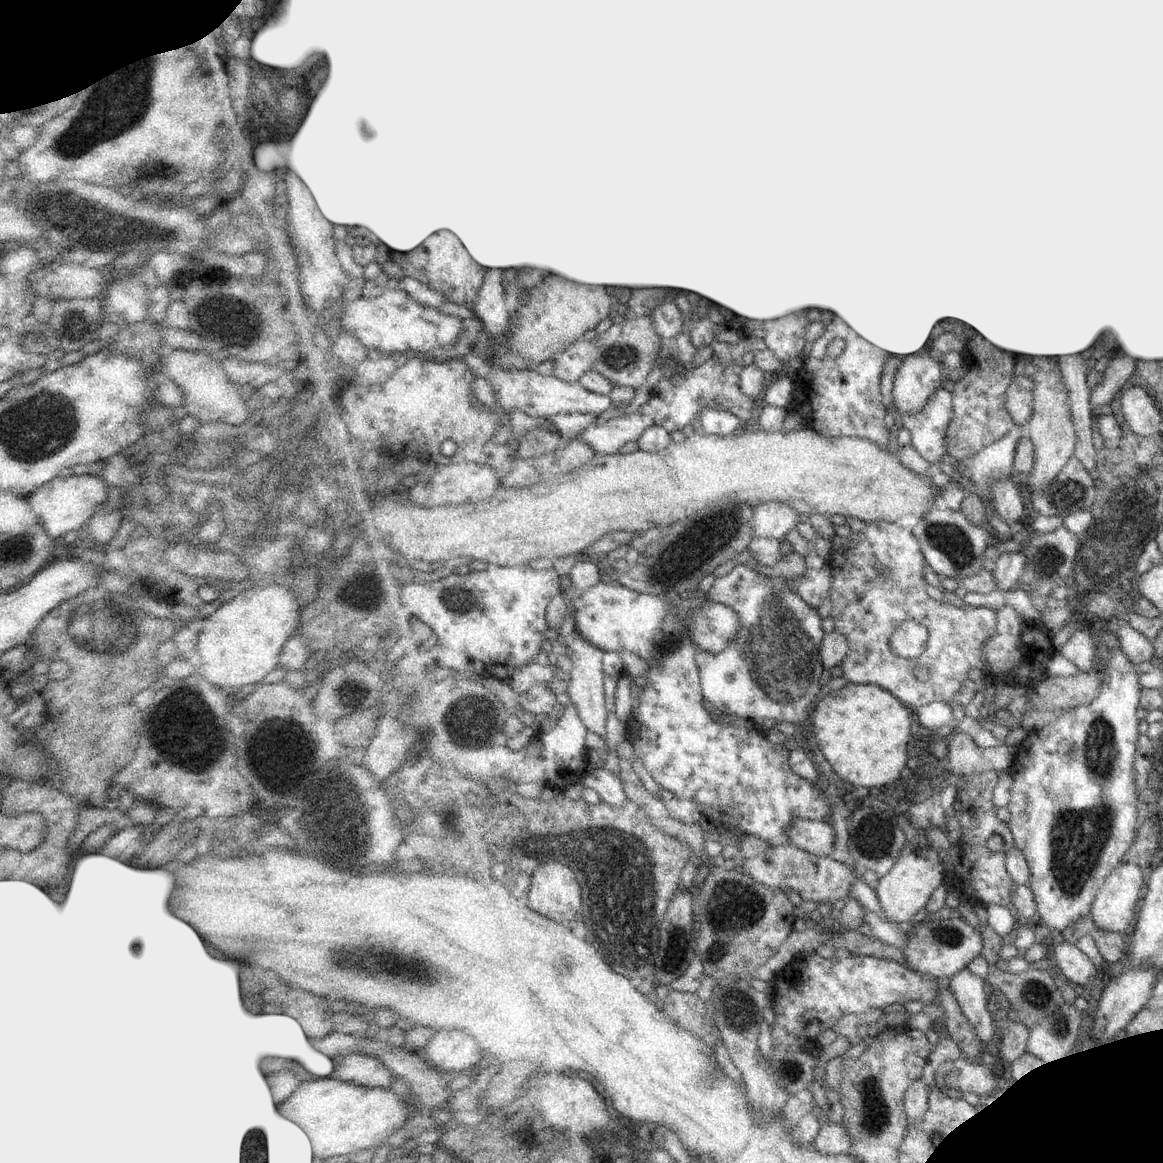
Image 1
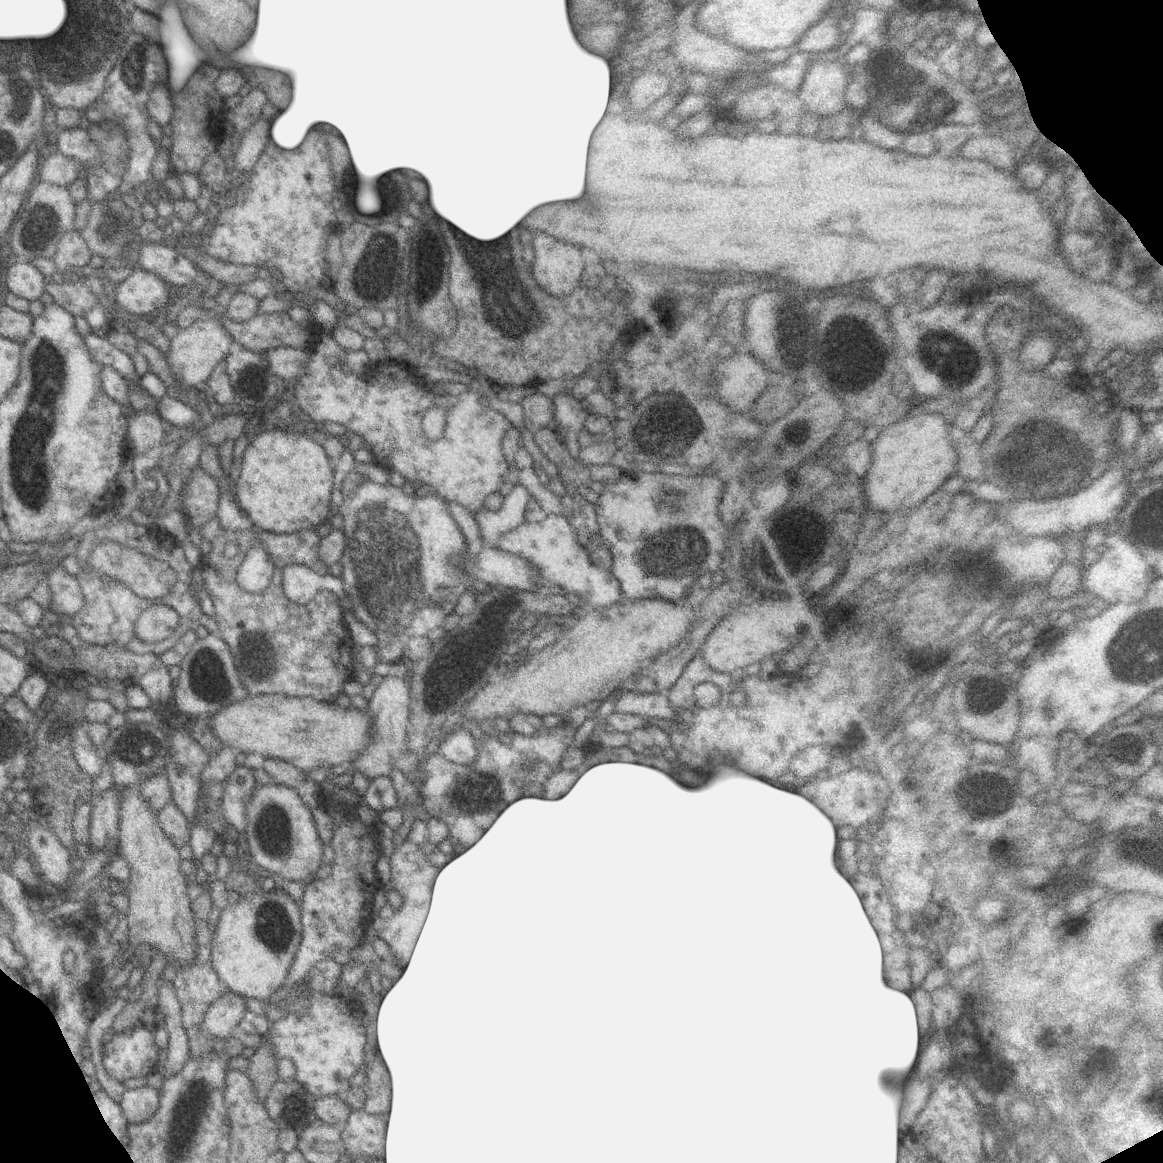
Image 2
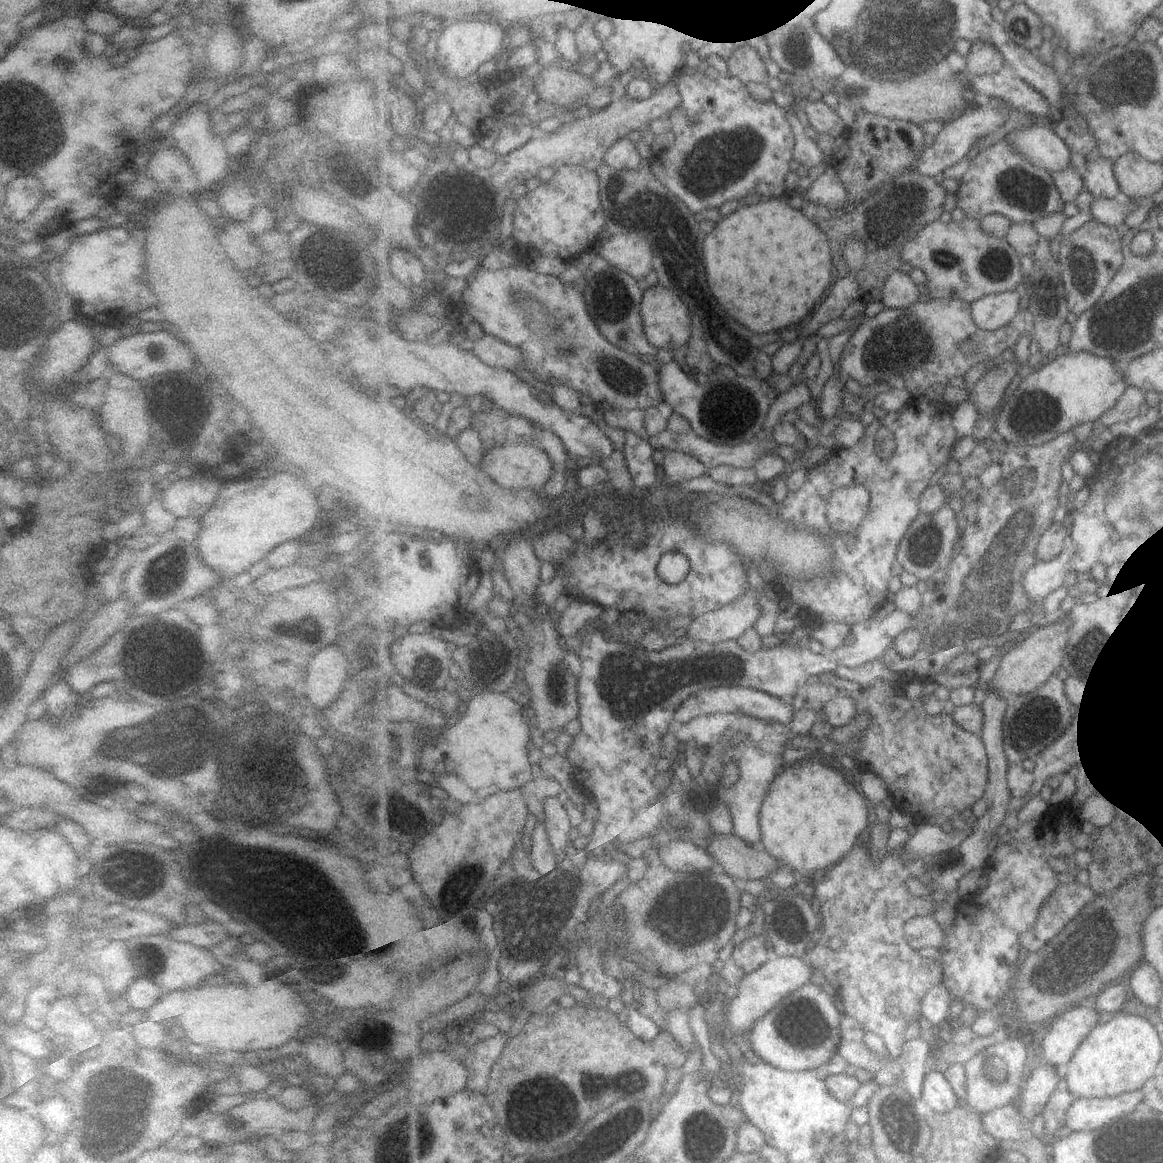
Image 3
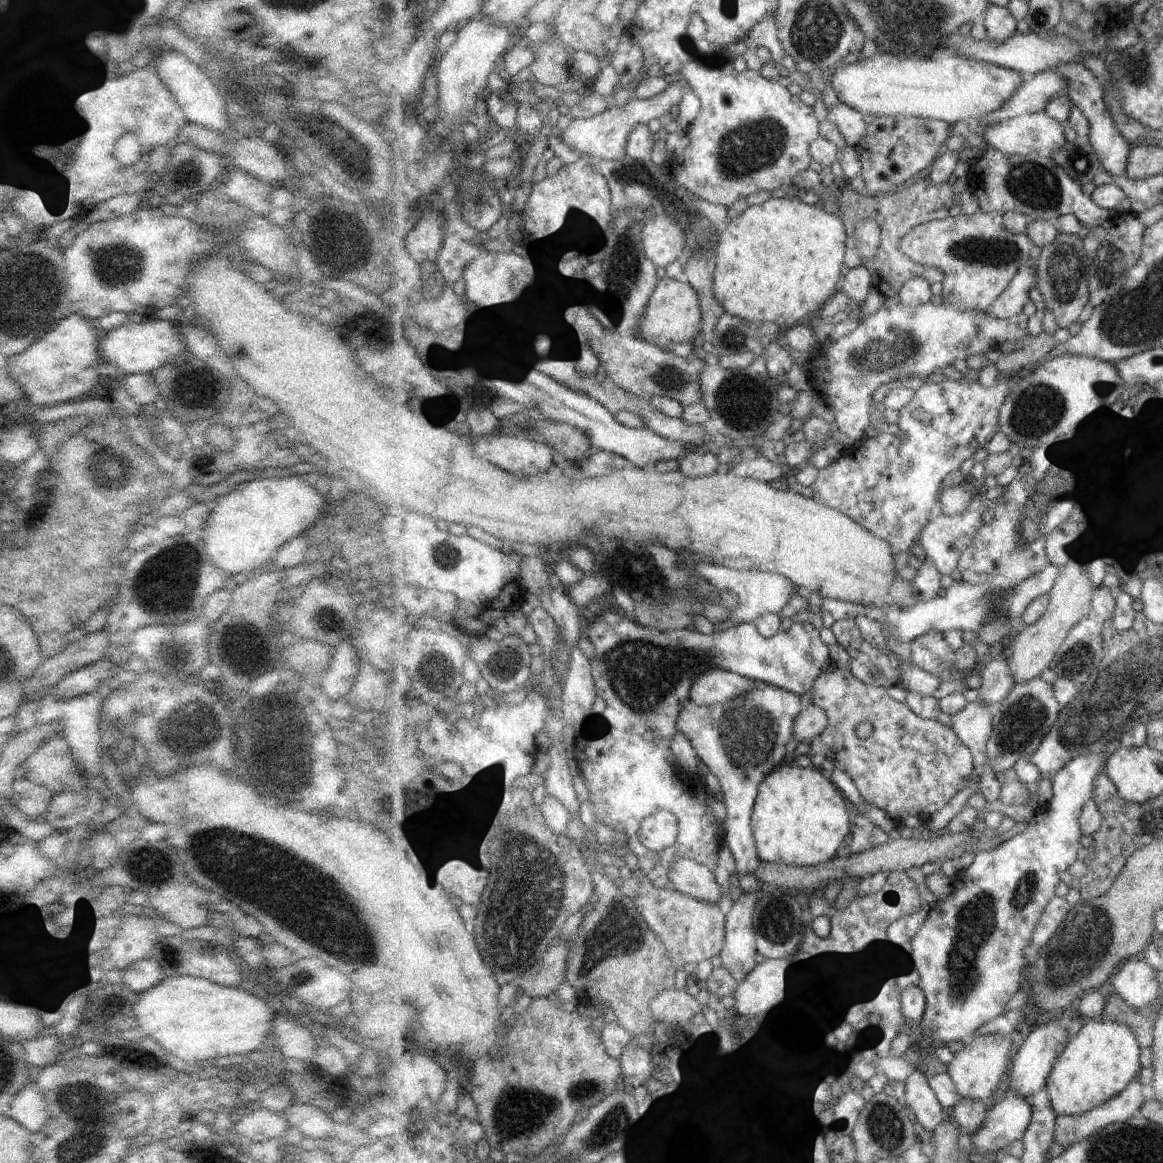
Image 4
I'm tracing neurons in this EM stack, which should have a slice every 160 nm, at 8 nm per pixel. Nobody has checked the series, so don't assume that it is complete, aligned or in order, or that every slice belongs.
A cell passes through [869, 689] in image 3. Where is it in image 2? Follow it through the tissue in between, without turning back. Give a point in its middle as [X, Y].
[283, 649]

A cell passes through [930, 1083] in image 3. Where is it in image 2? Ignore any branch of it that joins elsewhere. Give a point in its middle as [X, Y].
[23, 279]

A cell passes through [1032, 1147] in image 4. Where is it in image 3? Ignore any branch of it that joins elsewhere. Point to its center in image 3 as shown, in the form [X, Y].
[1054, 1116]

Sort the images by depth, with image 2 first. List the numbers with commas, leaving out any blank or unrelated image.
2, 1, 4, 3

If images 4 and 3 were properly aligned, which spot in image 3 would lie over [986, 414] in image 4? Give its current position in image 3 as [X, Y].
[971, 421]

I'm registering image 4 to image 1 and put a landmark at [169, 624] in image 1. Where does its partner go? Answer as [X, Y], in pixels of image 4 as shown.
[177, 491]

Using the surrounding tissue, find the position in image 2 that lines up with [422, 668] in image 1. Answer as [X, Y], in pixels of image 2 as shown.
[725, 471]

